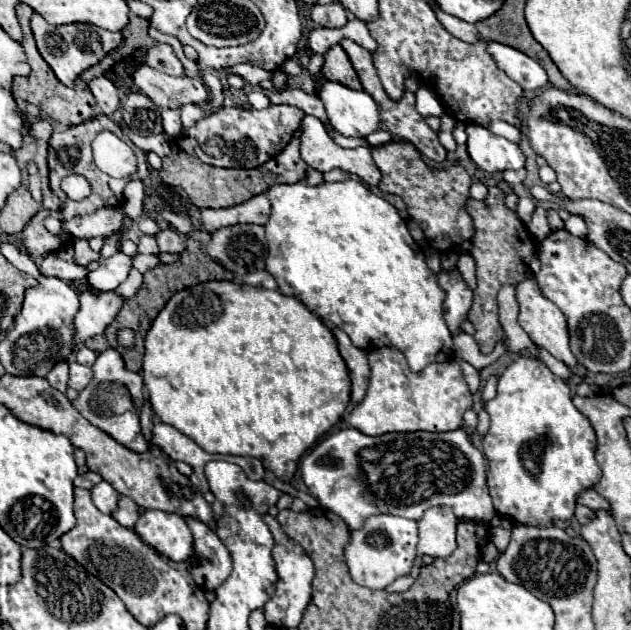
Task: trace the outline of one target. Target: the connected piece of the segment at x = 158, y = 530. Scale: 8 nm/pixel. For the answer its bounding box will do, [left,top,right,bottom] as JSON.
[134,510,192,562]

